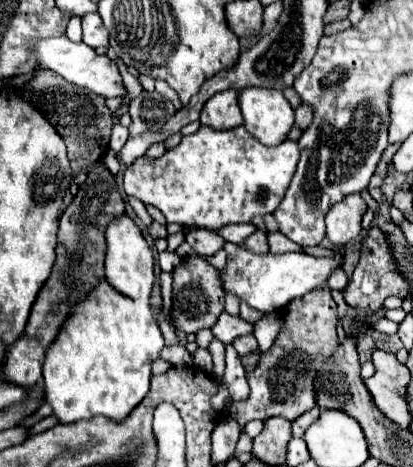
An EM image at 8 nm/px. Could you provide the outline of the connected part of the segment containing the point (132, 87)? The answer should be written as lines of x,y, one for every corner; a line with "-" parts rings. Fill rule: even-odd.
108,47
108,51
106,54
111,60
117,62
119,71
121,72
121,76
123,78
123,83
125,84
128,92
127,98
122,99
122,105
117,112
118,117
121,117
125,112
128,111
130,102
142,93
143,88
137,78
132,76
132,74
127,71
127,66
120,58
118,58
113,48

